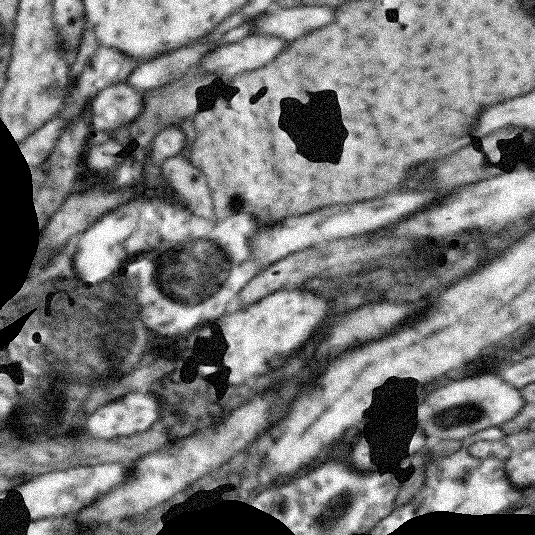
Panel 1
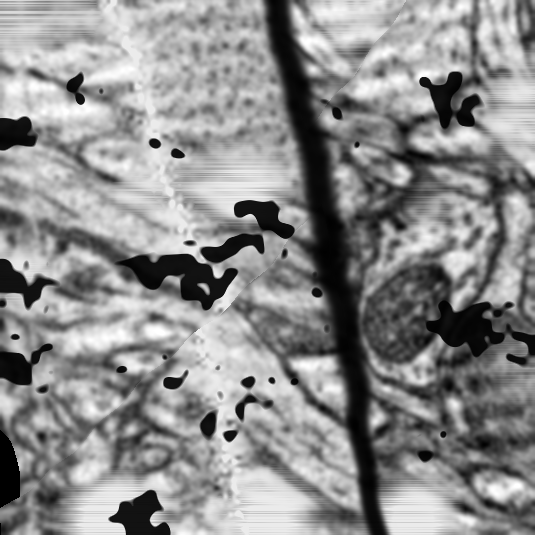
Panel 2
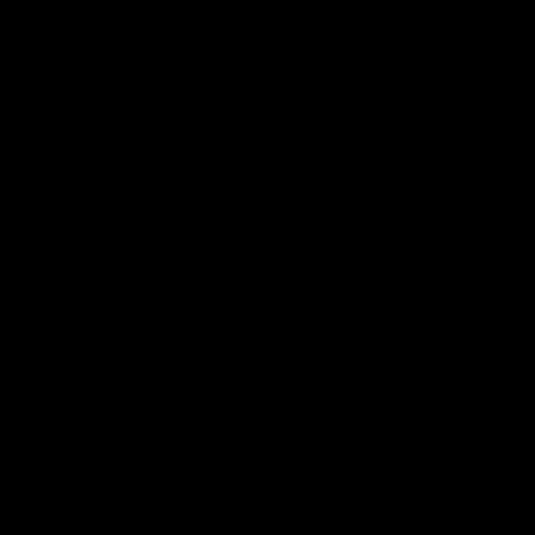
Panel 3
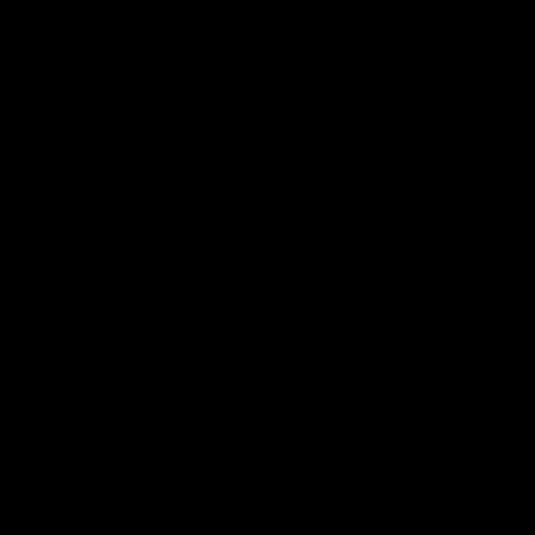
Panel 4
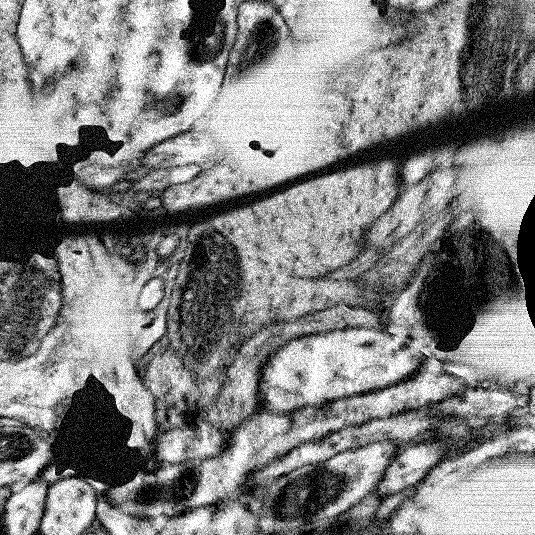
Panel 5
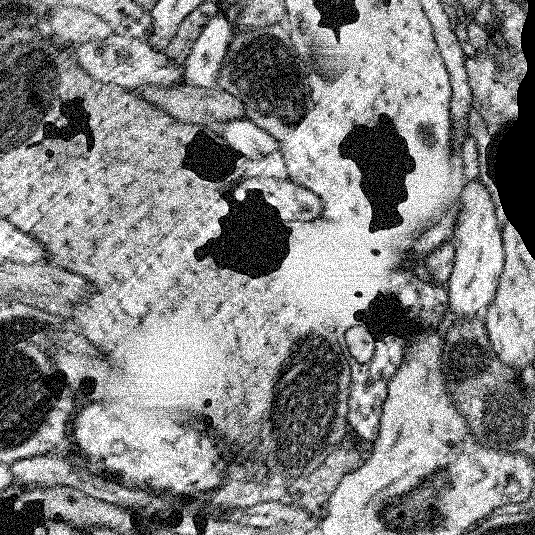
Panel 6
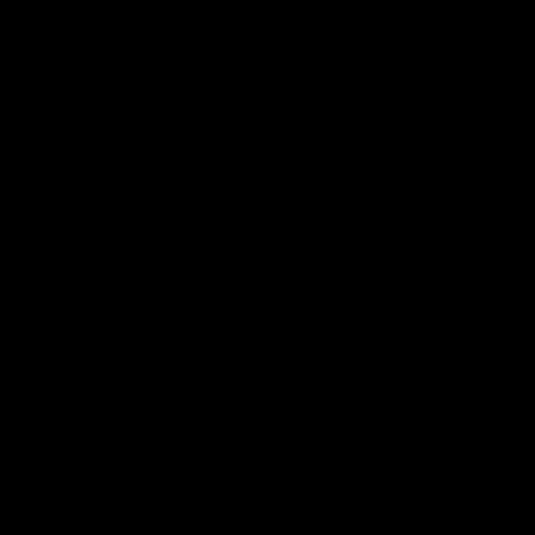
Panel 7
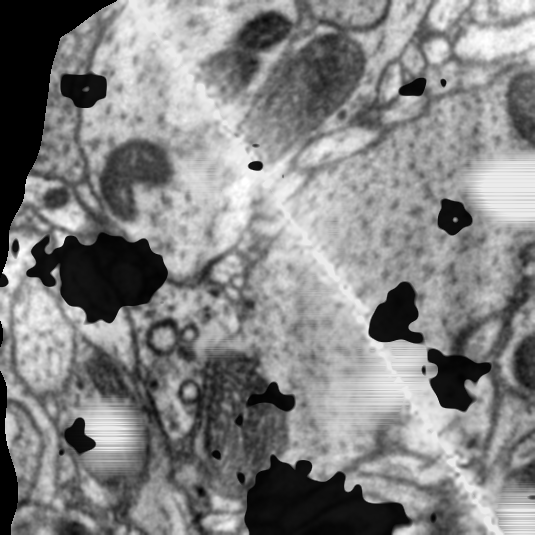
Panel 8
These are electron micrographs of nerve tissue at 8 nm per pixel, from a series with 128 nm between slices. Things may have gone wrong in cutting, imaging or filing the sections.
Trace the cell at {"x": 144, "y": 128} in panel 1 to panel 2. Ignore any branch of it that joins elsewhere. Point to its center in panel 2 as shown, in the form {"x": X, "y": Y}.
{"x": 342, "y": 124}

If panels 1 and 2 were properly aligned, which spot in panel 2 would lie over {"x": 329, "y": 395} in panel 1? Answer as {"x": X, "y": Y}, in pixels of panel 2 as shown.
{"x": 314, "y": 441}

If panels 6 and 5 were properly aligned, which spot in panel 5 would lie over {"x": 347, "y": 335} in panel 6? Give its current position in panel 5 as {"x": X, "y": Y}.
{"x": 178, "y": 245}

